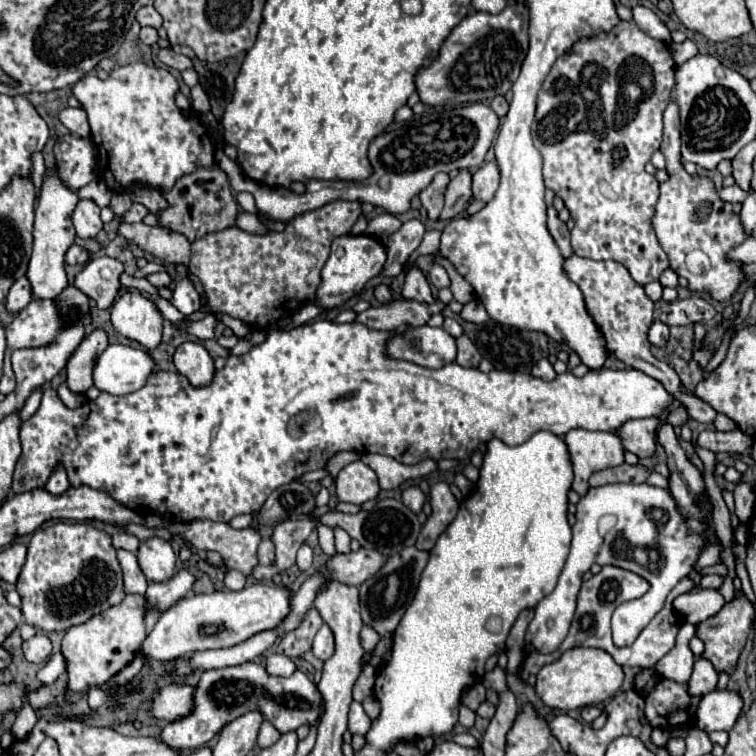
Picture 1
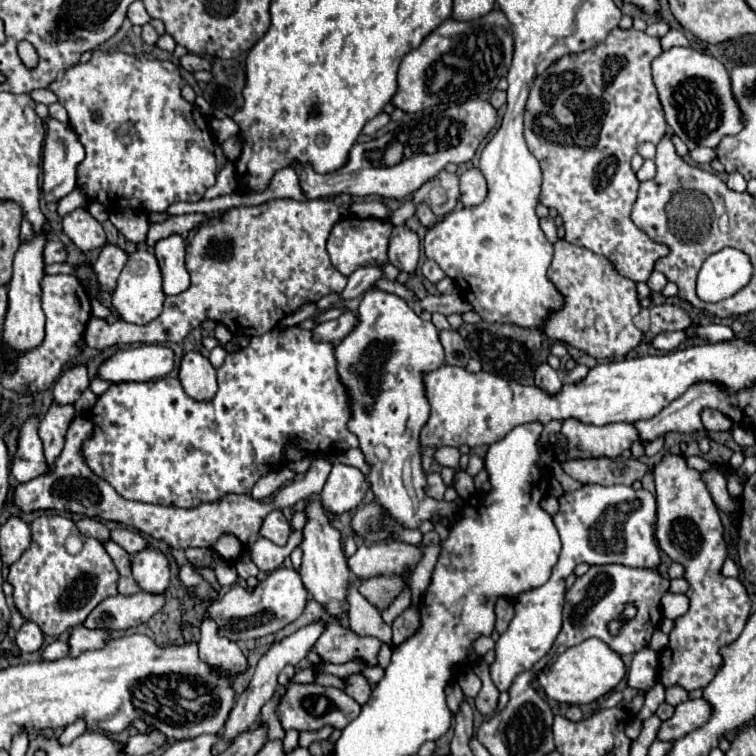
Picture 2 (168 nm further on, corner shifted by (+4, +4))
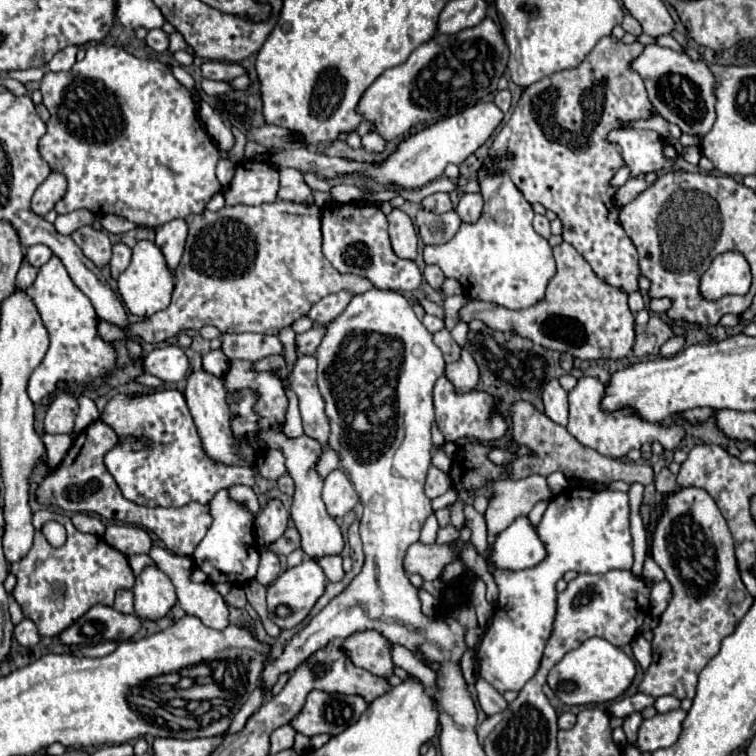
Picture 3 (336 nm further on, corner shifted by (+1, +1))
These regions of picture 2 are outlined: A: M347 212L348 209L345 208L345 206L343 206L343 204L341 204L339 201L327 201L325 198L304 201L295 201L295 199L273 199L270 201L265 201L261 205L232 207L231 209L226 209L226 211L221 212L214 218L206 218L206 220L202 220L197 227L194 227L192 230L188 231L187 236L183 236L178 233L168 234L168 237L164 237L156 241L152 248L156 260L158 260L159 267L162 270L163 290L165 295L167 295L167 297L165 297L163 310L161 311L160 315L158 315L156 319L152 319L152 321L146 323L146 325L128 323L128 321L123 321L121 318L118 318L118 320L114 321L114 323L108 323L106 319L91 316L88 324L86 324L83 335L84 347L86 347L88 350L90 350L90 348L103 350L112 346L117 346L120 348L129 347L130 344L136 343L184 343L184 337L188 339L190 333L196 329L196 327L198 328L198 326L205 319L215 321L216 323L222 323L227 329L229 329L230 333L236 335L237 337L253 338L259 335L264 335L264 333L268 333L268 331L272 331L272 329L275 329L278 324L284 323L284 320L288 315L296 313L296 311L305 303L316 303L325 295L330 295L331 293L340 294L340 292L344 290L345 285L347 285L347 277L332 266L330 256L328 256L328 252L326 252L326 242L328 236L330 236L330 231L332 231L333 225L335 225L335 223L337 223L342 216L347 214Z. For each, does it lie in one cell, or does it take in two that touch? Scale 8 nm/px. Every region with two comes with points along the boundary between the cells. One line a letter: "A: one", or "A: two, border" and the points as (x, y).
A: two, border (185, 236), (184, 265), (189, 276), (188, 285), (183, 291), (167, 296)

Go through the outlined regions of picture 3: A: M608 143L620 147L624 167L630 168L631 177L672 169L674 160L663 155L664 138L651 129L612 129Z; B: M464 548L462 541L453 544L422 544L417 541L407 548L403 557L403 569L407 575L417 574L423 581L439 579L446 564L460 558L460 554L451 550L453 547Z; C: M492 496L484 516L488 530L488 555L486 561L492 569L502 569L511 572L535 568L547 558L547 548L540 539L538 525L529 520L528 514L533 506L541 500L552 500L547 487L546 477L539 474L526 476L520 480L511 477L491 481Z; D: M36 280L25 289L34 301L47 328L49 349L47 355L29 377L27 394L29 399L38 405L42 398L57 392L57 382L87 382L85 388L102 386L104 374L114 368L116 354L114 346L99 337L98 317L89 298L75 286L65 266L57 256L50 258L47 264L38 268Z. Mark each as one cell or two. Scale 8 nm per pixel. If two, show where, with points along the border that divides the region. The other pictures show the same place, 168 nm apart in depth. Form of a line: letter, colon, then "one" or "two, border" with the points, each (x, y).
A: one
B: one
C: two, border (527, 515), (518, 515), (494, 537), (489, 546)
D: one

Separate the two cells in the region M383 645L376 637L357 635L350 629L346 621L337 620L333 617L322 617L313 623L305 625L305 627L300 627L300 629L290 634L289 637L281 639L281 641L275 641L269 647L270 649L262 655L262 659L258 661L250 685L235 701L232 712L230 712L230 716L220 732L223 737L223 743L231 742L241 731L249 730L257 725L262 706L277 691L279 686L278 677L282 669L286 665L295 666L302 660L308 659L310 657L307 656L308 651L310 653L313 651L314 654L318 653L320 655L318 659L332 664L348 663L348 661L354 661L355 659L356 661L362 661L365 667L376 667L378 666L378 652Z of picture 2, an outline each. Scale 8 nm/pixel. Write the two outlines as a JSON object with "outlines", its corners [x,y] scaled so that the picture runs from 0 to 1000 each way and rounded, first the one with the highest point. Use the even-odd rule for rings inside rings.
{"outlines":[[[[426,816],[414,824],[403,827],[403,829],[397,829],[397,832],[384,839],[382,843],[358,852],[357,858],[354,858],[354,861],[347,866],[347,872],[341,874],[331,906],[328,906],[325,914],[311,927],[307,942],[304,942],[302,952],[296,958],[295,964],[292,964],[291,971],[295,975],[295,983],[306,981],[319,967],[329,966],[340,959],[347,934],[354,929],[357,923],[364,919],[364,914],[366,914],[366,909],[369,907],[368,896],[373,885],[376,885],[378,880],[394,880],[399,873],[410,869],[406,868],[407,861],[413,864],[415,852],[418,852],[418,848],[421,848],[421,844],[423,844],[423,840],[426,840],[426,836],[431,832],[431,825],[431,816]]],[[[431,816],[433,825],[414,864],[434,877],[452,878],[460,874],[479,874],[483,882],[500,881],[500,862],[508,852],[497,843],[472,840],[455,820]]]]}

